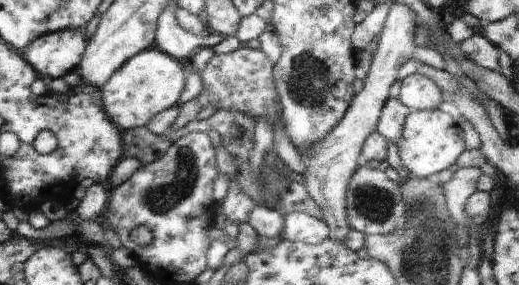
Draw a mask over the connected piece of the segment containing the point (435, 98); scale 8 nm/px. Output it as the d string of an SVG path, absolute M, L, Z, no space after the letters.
M417 72L402 79L398 100L412 110L436 110L442 101L442 91Z

